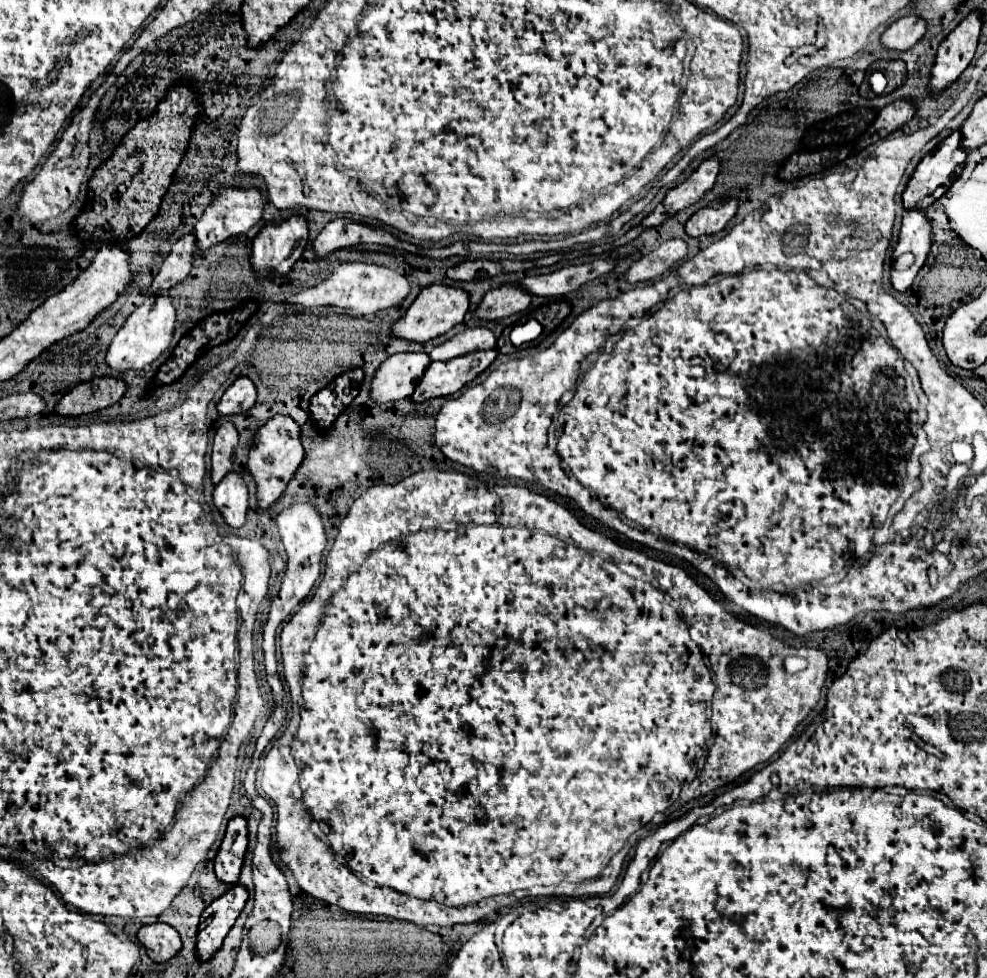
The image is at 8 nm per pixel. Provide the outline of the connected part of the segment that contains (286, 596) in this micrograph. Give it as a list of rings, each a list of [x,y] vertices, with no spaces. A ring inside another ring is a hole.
[[[295,503],[289,509],[281,511],[277,517],[277,525],[279,525],[279,535],[283,539],[285,551],[287,551],[287,569],[283,575],[283,583],[281,589],[277,593],[277,597],[271,601],[271,609],[269,609],[269,619],[263,627],[263,651],[265,651],[265,669],[267,669],[267,681],[273,689],[275,697],[283,697],[283,685],[277,673],[277,657],[275,657],[275,637],[277,637],[277,629],[281,627],[281,623],[293,613],[293,609],[307,599],[311,587],[315,585],[319,573],[321,573],[321,553],[327,545],[327,537],[325,537],[325,529],[321,523],[319,513],[315,511],[315,507],[311,503]]]

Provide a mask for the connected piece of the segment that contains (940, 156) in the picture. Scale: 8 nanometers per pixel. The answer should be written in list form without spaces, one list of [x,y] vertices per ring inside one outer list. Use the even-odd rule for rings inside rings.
[[[959,131],[951,133],[949,137],[943,139],[943,143],[939,143],[939,147],[933,153],[927,153],[921,163],[917,165],[913,177],[909,179],[905,191],[903,191],[903,207],[905,209],[927,209],[929,205],[933,205],[947,189],[949,185],[961,175],[963,171],[963,163],[967,153],[961,151],[961,143],[959,143]]]

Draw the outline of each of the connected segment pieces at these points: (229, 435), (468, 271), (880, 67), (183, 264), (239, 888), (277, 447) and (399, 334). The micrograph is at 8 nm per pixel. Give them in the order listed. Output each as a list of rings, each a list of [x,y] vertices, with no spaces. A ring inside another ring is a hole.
[[[223,423],[213,439],[211,449],[211,481],[217,485],[233,469],[233,453],[237,447],[237,429],[233,423]]]
[[[465,261],[457,267],[447,269],[447,275],[453,281],[473,281],[479,273],[485,273],[485,261]]]
[[[875,61],[869,67],[867,75],[871,75],[873,71],[881,71],[887,77],[887,89],[885,89],[885,93],[895,91],[907,79],[907,69],[905,69],[905,63],[903,61]]]
[[[185,235],[173,245],[169,257],[165,259],[161,271],[157,273],[149,289],[149,295],[161,295],[169,291],[171,287],[175,287],[177,283],[181,283],[189,275],[191,261],[193,261],[193,247],[195,247],[193,235]]]
[[[233,885],[225,895],[215,899],[201,915],[201,925],[197,933],[197,959],[199,961],[209,961],[221,947],[225,935],[237,921],[239,913],[245,907],[249,893],[243,885]]]
[[[275,415],[269,419],[255,435],[253,447],[249,451],[249,473],[257,485],[257,507],[269,509],[285,493],[289,481],[303,461],[303,447],[299,437],[299,425],[289,415]]]
[[[447,285],[425,287],[417,295],[413,305],[405,311],[405,315],[391,327],[391,337],[415,341],[415,343],[427,343],[427,341],[447,333],[455,325],[459,325],[467,313],[467,309],[469,309],[469,295],[463,289],[455,289],[455,287],[447,287]]]

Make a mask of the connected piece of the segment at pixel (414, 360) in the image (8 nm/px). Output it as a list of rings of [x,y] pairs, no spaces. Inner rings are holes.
[[[399,353],[389,357],[375,371],[369,393],[371,399],[379,405],[407,399],[421,381],[429,361],[431,359],[425,353]]]

